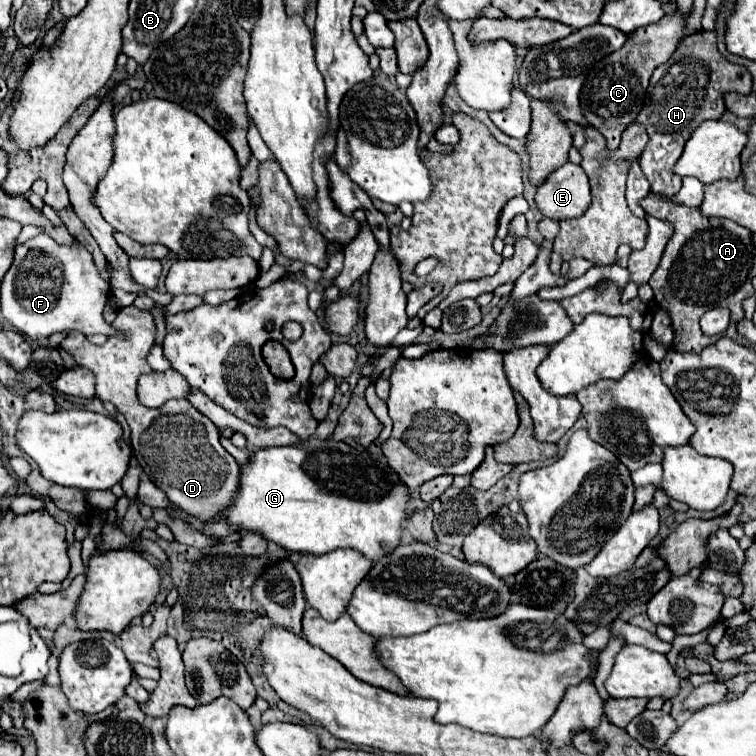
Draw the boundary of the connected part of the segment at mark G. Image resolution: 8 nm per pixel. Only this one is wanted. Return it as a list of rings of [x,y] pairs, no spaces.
[[[309,437],[299,447],[269,447],[255,451],[249,465],[241,467],[241,487],[233,505],[225,511],[225,519],[231,525],[239,525],[241,531],[259,531],[267,541],[273,541],[287,551],[323,555],[347,547],[377,561],[399,545],[407,503],[409,489],[399,475],[367,449],[345,441],[319,441]]]

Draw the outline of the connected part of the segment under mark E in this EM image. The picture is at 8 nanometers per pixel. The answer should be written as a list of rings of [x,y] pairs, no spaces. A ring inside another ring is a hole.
[[[573,163],[555,169],[537,189],[535,203],[539,213],[553,221],[581,217],[591,203],[585,171]]]

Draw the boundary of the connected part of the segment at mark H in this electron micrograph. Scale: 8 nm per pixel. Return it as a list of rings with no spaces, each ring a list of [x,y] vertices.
[[[697,31],[693,35],[687,35],[685,41],[677,45],[673,57],[653,71],[647,89],[647,101],[637,117],[637,121],[643,123],[649,133],[649,143],[643,149],[639,163],[653,193],[671,197],[681,189],[681,177],[673,173],[673,165],[681,157],[687,139],[699,123],[707,119],[721,119],[721,115],[725,113],[723,95],[729,91],[743,95],[749,93],[751,73],[741,65],[729,63],[717,51],[717,39],[713,31]]]

